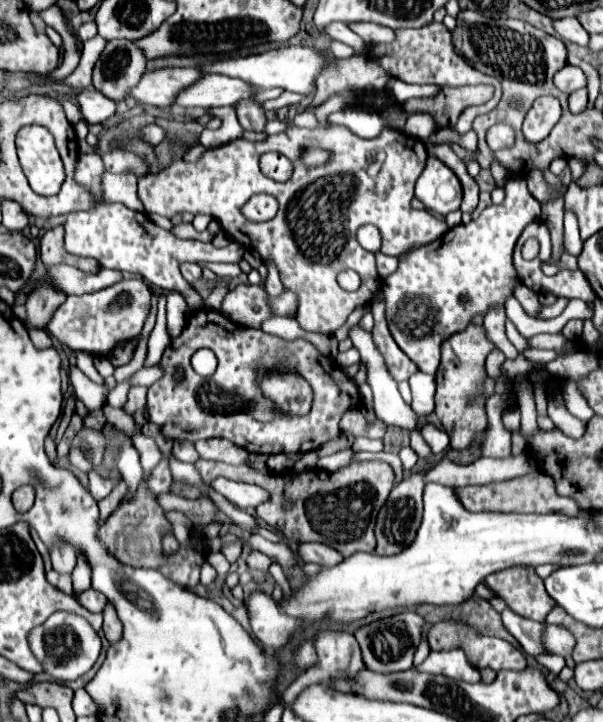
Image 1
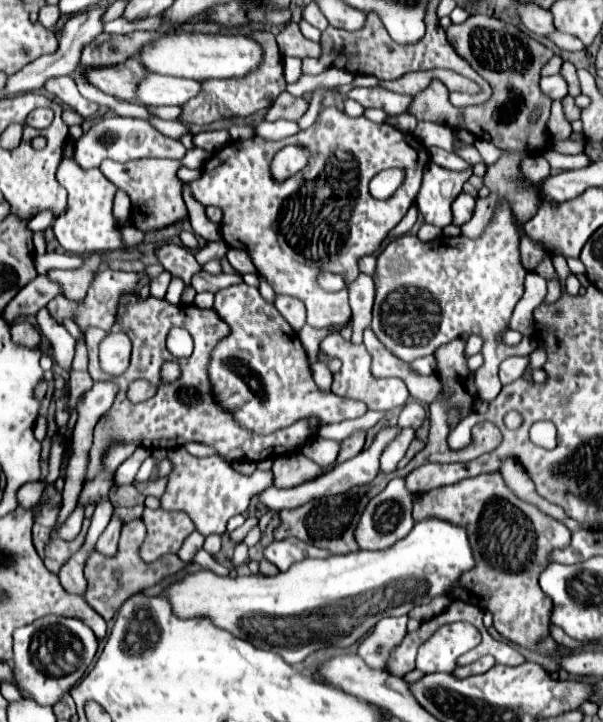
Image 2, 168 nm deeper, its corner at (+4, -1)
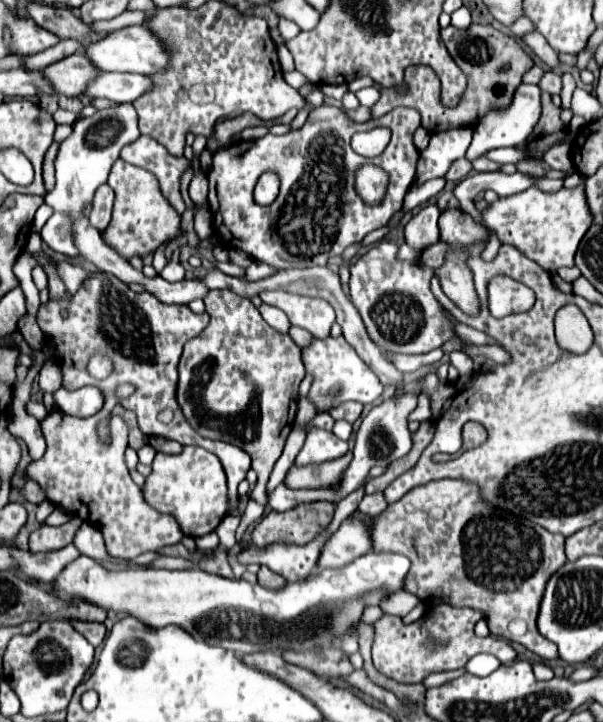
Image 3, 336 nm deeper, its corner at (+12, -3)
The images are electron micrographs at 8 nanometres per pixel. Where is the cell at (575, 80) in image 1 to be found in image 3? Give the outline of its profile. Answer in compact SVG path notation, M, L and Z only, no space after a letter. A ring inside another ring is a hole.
M520 84L518 90L516 90L516 96L512 100L512 104L502 110L502 112L490 112L482 122L480 126L476 126L474 130L474 138L472 138L472 144L466 152L466 158L468 160L476 160L480 156L484 156L486 152L494 150L494 148L504 148L504 146L520 146L528 140L528 136L532 134L534 126L538 124L540 120L540 88L536 84Z

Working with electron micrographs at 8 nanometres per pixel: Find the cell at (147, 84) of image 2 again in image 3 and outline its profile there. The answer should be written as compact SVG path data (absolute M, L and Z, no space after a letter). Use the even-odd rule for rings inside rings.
M104 72L98 76L86 90L88 96L108 98L112 102L134 102L144 92L150 92L152 80L142 74L120 74L120 72Z

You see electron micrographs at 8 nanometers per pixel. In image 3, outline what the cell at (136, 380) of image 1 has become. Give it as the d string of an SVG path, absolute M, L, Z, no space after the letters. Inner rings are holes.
M84 386L78 390L60 388L54 392L54 400L56 400L56 406L64 414L70 414L76 418L88 418L88 416L96 414L104 404L102 392L94 386Z

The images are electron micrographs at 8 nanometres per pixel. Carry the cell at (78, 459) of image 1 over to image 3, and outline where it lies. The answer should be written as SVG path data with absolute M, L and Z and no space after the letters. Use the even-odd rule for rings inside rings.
M32 480L27 481L22 488L22 495L26 501L34 504L38 504L46 499L45 493L40 485Z

